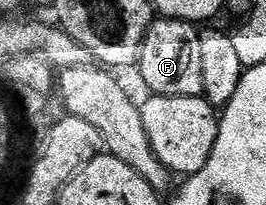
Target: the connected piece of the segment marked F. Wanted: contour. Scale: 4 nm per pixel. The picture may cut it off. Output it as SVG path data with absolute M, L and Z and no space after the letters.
M155 20L146 33L142 54L138 57L137 72L142 72L142 81L150 88L151 94L160 97L201 97L204 91L204 66L200 56L201 32L191 22Z

